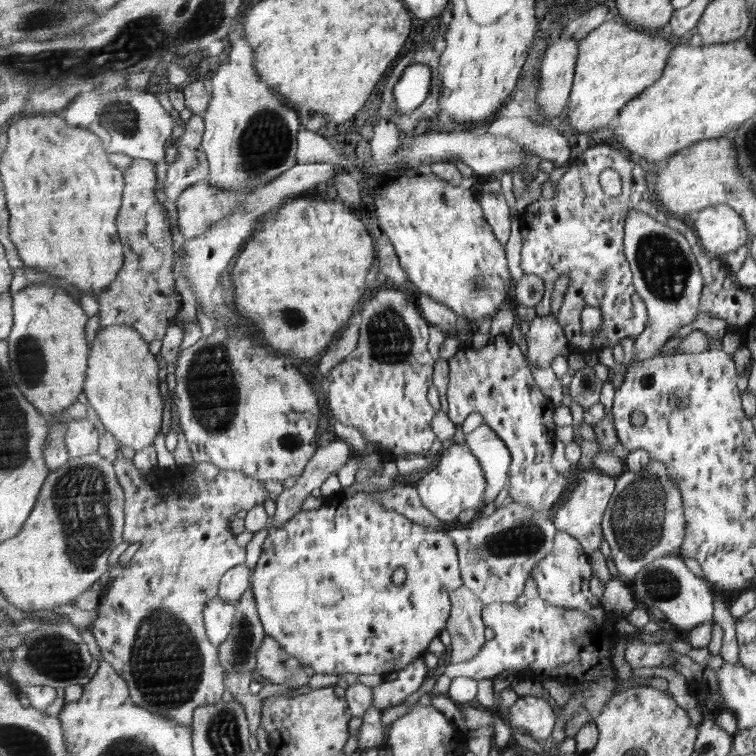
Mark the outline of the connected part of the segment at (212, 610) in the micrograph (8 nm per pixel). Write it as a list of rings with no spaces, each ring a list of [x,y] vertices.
[[[219,595],[212,598],[205,607],[205,630],[207,630],[209,640],[217,647],[221,647],[221,644],[225,643],[227,637],[231,635],[237,607],[237,604],[228,603]]]

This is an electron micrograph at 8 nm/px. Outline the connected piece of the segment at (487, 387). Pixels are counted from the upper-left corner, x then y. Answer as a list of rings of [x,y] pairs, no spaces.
[[[511,333],[496,336],[479,349],[461,348],[448,360],[448,413],[457,428],[469,414],[481,414],[483,422],[500,434],[513,455],[508,494],[515,502],[547,513],[563,498],[571,480],[553,464],[556,406],[535,384],[527,359]]]

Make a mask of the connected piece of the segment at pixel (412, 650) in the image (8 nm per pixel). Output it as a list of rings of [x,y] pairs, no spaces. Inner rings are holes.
[[[360,491],[354,495],[344,497],[339,492],[328,498],[328,502],[321,508],[312,511],[299,511],[285,526],[272,528],[261,546],[261,554],[254,567],[252,589],[261,617],[266,636],[271,636],[281,643],[281,648],[297,658],[303,665],[308,665],[315,674],[379,674],[387,676],[393,672],[401,672],[420,659],[429,644],[438,638],[452,615],[452,599],[450,594],[464,585],[460,569],[460,556],[453,539],[447,531],[437,528],[429,528],[413,522],[404,514],[383,506],[371,493]],[[398,568],[405,570],[404,584],[397,585],[393,575]]]

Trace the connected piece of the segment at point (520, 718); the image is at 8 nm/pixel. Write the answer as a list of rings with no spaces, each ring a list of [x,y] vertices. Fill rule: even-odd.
[[[525,696],[519,698],[505,714],[512,726],[526,728],[533,740],[539,744],[546,744],[551,739],[555,728],[555,710],[545,698]]]

